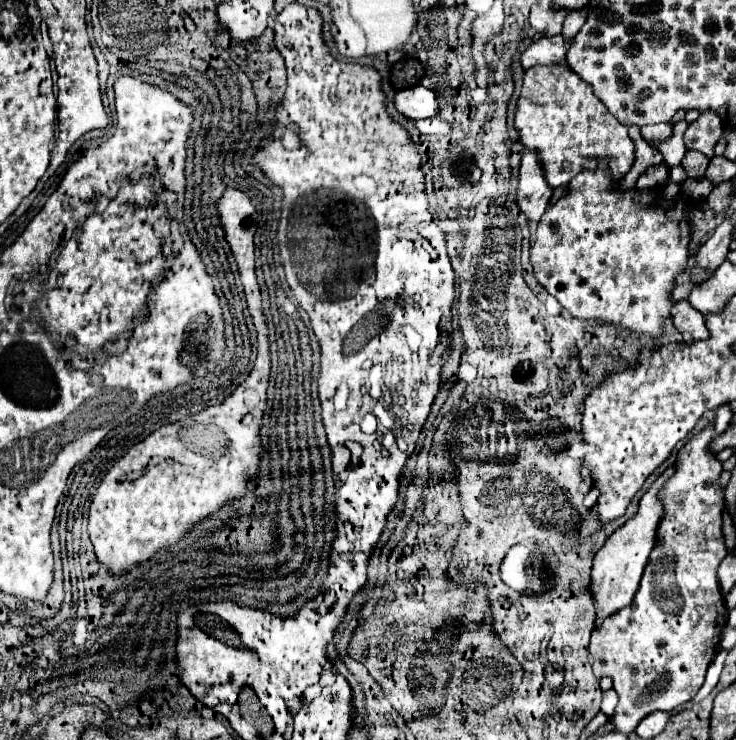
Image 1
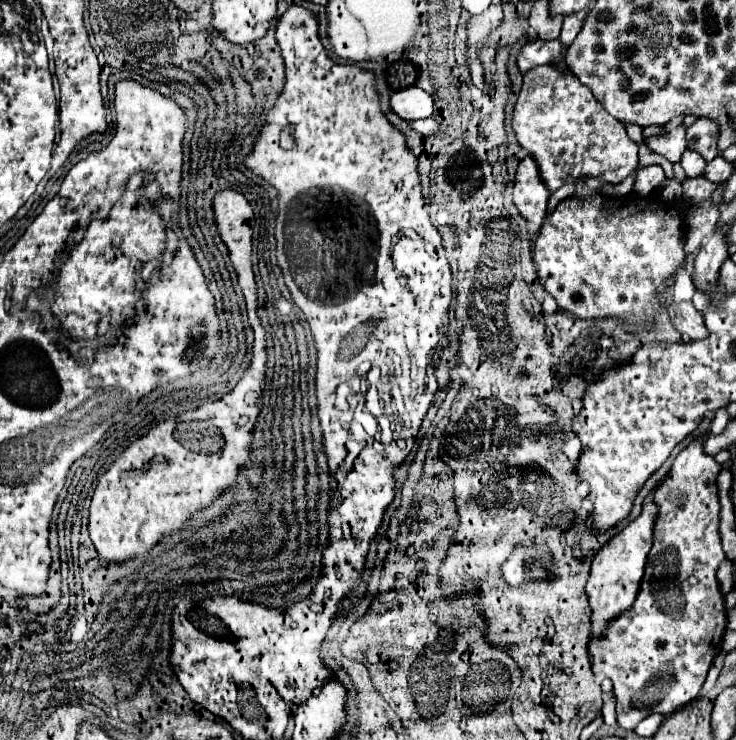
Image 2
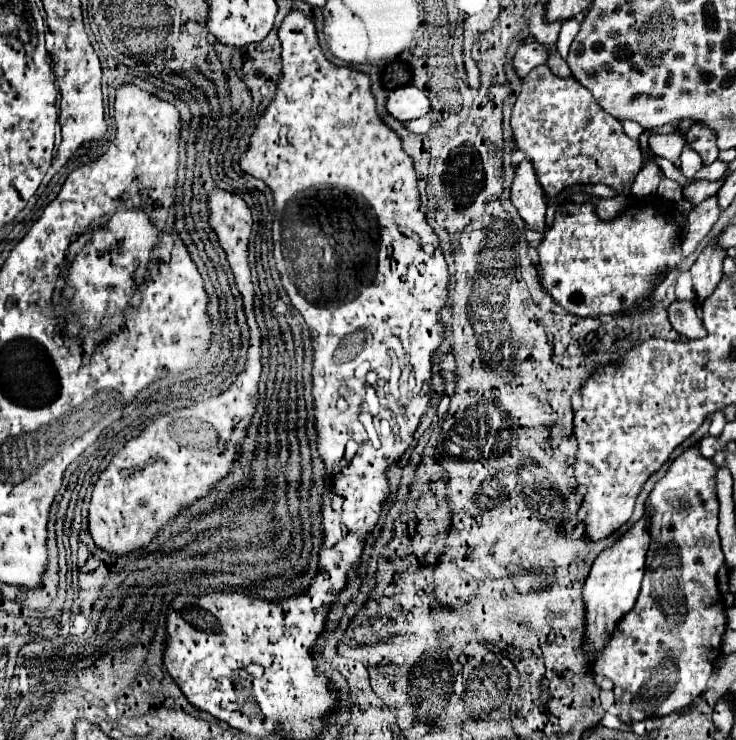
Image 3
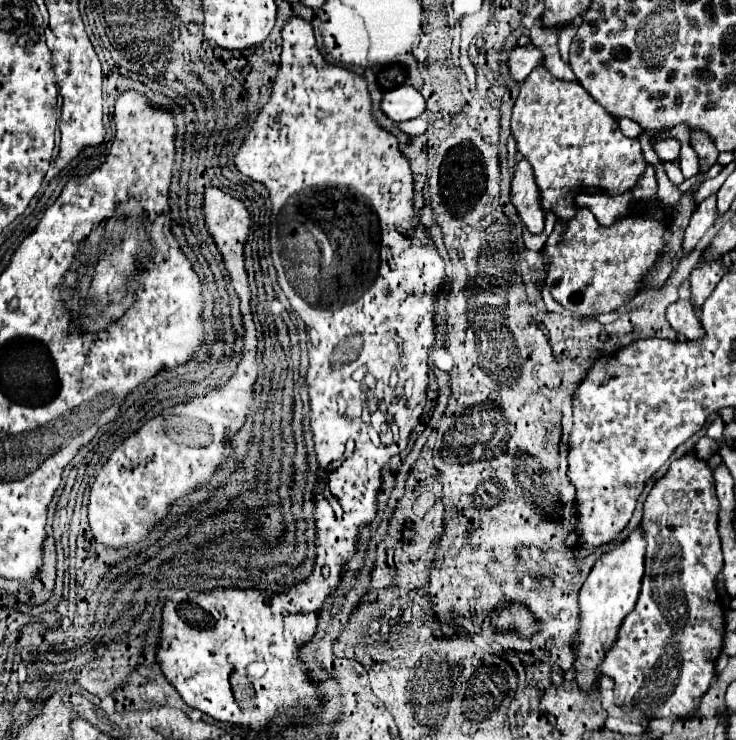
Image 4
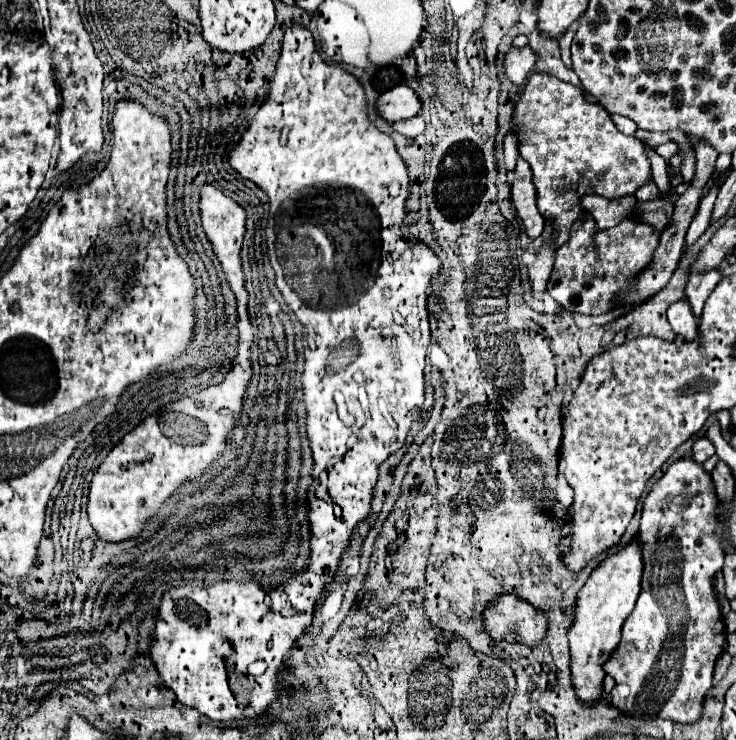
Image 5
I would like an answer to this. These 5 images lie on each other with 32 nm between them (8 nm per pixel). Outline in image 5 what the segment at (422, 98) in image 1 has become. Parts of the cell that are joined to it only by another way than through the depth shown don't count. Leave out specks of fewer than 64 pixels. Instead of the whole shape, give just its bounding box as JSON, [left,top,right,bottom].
[376,84,422,122]

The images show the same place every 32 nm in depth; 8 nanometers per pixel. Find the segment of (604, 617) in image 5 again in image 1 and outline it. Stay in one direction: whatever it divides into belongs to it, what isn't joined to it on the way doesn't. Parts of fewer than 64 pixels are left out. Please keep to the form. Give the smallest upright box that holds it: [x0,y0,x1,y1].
[592,464,676,622]

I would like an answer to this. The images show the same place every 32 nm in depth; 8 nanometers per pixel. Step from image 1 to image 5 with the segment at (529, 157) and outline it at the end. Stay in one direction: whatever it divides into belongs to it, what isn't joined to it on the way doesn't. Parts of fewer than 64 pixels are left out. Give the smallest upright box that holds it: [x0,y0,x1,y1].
[512,158,544,238]

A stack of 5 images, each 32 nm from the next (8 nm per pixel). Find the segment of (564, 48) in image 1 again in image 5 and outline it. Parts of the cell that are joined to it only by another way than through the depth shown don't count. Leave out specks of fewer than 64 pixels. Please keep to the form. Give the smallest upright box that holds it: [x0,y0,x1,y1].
[504,46,536,86]

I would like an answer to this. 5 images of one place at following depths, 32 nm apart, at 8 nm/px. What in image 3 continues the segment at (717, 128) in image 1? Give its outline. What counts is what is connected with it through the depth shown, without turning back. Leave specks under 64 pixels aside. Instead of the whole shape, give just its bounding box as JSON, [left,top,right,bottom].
[686,124,718,164]

